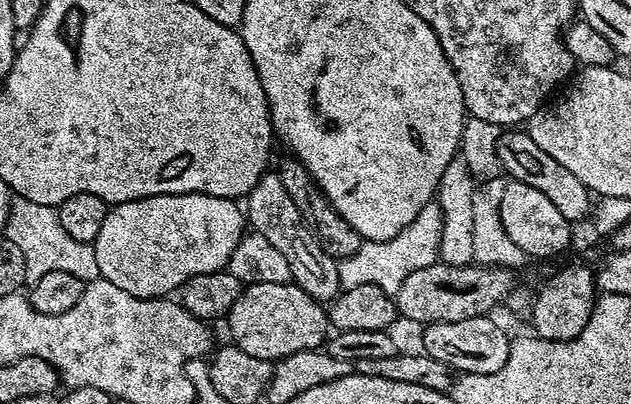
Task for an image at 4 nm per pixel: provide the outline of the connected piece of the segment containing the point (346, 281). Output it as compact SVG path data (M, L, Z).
M432 202L426 205L423 211L419 212L419 216L391 241L364 241L353 256L338 263L342 289L367 284L383 288L395 296L405 280L418 270L438 261L442 226L443 212L438 203Z

